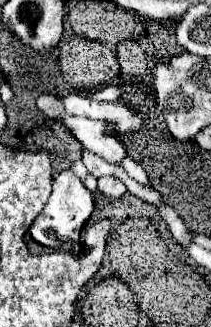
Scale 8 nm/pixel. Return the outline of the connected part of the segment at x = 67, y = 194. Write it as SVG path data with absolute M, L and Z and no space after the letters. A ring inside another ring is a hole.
M64 170L54 178L52 196L46 202L44 210L34 220L30 234L42 246L48 246L54 250L68 250L72 244L80 240L80 232L86 220L90 218L92 210L94 210L94 194L78 180L78 176L72 170ZM50 232L54 232L54 236L50 236Z

